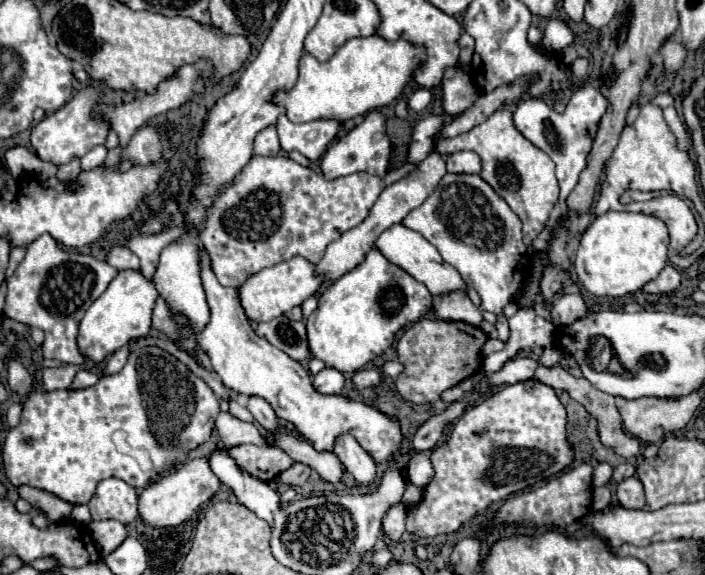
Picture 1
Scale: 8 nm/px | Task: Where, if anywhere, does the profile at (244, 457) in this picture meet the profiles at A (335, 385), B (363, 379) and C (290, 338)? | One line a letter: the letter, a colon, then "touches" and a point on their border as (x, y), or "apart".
A: apart
B: apart
C: apart

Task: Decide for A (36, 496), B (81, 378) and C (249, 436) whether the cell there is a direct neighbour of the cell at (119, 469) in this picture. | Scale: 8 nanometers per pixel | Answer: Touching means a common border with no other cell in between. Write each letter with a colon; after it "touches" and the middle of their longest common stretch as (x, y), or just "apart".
A: touches (47, 491)
B: touches (84, 387)
C: touches (215, 419)

